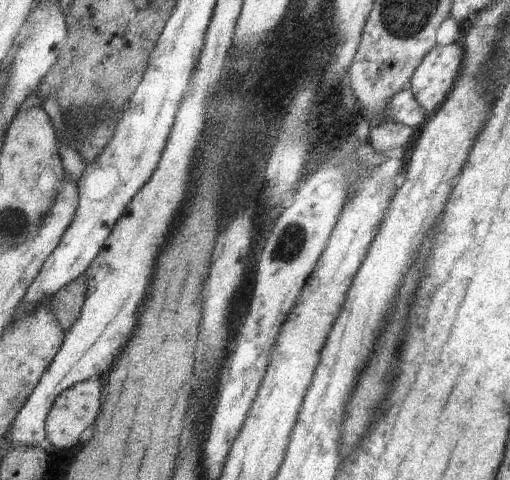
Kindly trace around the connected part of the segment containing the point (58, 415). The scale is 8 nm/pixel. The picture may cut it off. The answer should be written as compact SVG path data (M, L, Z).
M88 380L76 384L66 391L55 401L54 407L46 420L47 441L57 448L75 448L79 444L81 434L97 422L97 416L101 412L101 382L97 380Z

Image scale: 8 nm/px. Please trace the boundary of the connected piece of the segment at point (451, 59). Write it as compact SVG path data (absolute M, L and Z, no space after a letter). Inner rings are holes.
M459 43L436 45L415 71L409 89L429 116L447 100L449 88L453 90L453 84L460 77L463 58L465 48Z

